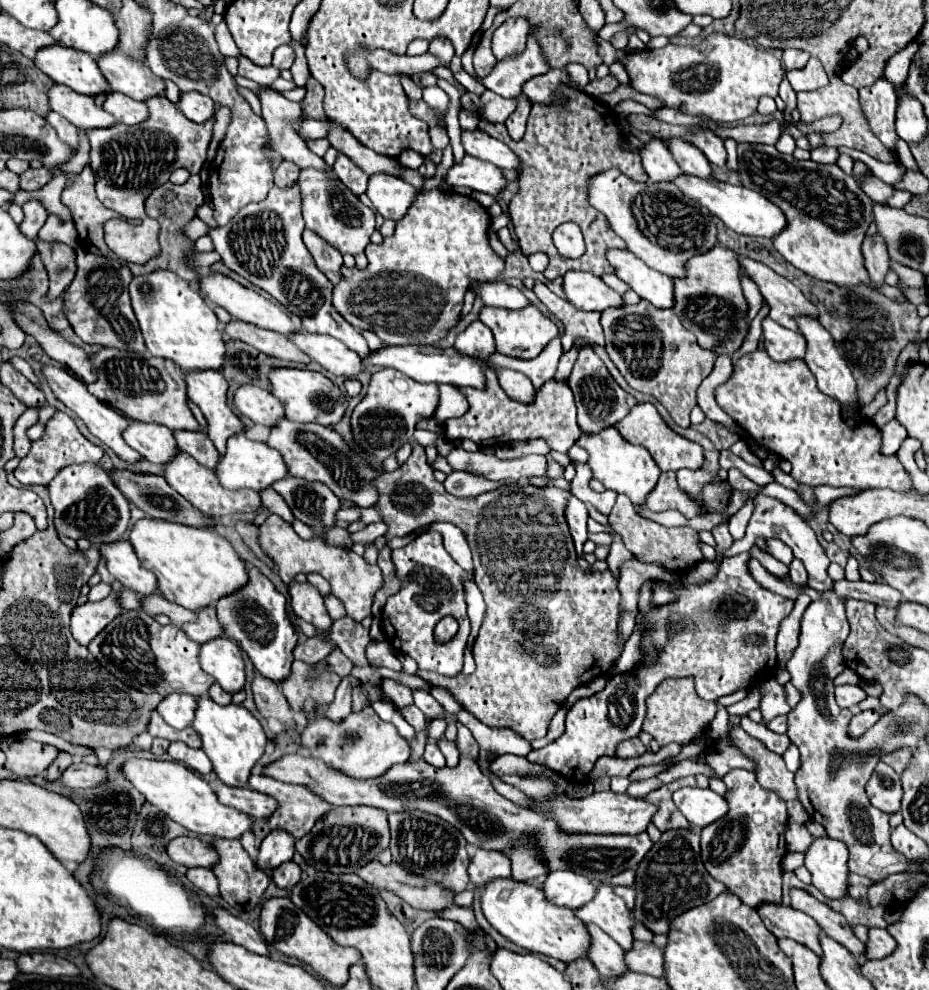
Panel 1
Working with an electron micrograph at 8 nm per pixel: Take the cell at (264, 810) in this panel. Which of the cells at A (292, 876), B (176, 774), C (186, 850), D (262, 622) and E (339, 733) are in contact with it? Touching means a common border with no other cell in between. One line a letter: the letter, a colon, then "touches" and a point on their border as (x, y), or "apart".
A: apart
B: touches (231, 806)
C: apart
D: apart
E: apart

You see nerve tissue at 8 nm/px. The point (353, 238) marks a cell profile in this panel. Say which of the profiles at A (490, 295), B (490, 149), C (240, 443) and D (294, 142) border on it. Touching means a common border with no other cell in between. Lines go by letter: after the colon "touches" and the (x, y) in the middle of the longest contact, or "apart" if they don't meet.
A: apart
B: apart
C: apart
D: touches (318, 169)

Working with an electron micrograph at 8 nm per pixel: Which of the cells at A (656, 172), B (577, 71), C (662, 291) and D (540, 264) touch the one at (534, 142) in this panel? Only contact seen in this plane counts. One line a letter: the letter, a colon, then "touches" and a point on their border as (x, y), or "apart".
A: touches (643, 166)
B: touches (575, 87)
C: touches (606, 256)
D: touches (547, 256)

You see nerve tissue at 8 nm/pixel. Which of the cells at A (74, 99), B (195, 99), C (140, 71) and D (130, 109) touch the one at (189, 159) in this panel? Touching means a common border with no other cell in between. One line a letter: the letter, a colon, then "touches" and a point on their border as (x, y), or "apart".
A: touches (102, 127)
B: touches (192, 120)
C: touches (152, 96)
D: touches (141, 121)

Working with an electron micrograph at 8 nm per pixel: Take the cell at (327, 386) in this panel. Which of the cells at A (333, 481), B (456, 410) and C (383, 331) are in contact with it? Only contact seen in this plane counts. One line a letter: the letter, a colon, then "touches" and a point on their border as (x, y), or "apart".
A: touches (307, 422)
B: apart
C: apart

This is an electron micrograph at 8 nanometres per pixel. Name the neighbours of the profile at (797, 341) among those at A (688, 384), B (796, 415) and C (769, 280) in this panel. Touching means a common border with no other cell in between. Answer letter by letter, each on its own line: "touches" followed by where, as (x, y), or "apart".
A: apart
B: touches (780, 360)
C: touches (782, 324)

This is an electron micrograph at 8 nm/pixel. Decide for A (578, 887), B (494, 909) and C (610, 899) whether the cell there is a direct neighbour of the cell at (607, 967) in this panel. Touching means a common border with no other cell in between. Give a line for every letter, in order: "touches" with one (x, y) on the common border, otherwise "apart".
A: apart
B: touches (590, 939)
C: touches (606, 933)

